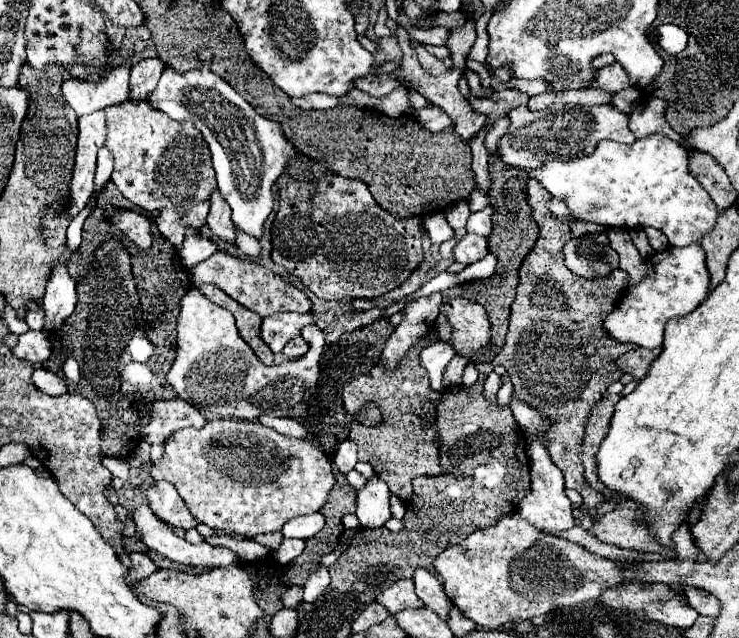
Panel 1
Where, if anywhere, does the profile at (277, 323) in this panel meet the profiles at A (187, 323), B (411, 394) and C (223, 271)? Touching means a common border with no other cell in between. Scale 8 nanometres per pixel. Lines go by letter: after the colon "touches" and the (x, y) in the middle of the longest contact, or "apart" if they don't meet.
A: touches (304, 325)
B: apart
C: touches (288, 311)

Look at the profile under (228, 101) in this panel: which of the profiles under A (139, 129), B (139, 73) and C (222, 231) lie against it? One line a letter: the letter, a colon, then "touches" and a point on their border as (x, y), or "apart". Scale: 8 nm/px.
A: touches (197, 129)
B: touches (157, 84)
C: touches (229, 207)

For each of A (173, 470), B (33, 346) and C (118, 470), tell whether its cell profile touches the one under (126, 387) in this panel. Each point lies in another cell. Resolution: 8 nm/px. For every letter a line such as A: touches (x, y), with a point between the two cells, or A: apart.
A: apart
B: touches (51, 347)
C: touches (115, 456)

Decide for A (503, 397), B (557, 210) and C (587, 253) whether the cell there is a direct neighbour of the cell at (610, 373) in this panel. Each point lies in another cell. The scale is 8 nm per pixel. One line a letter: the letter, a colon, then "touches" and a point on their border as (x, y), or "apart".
A: touches (510, 384)
B: touches (555, 216)
C: touches (577, 274)

